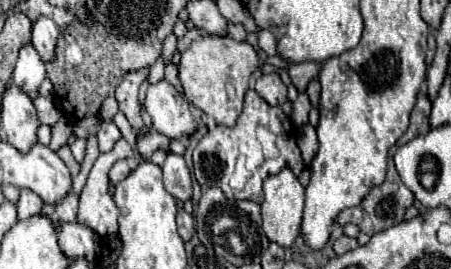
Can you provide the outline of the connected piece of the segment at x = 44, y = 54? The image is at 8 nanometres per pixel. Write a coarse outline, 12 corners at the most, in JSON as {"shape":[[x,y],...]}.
{"shape":[[48,16],[32,22],[32,44],[44,62],[54,58],[58,26]]}

